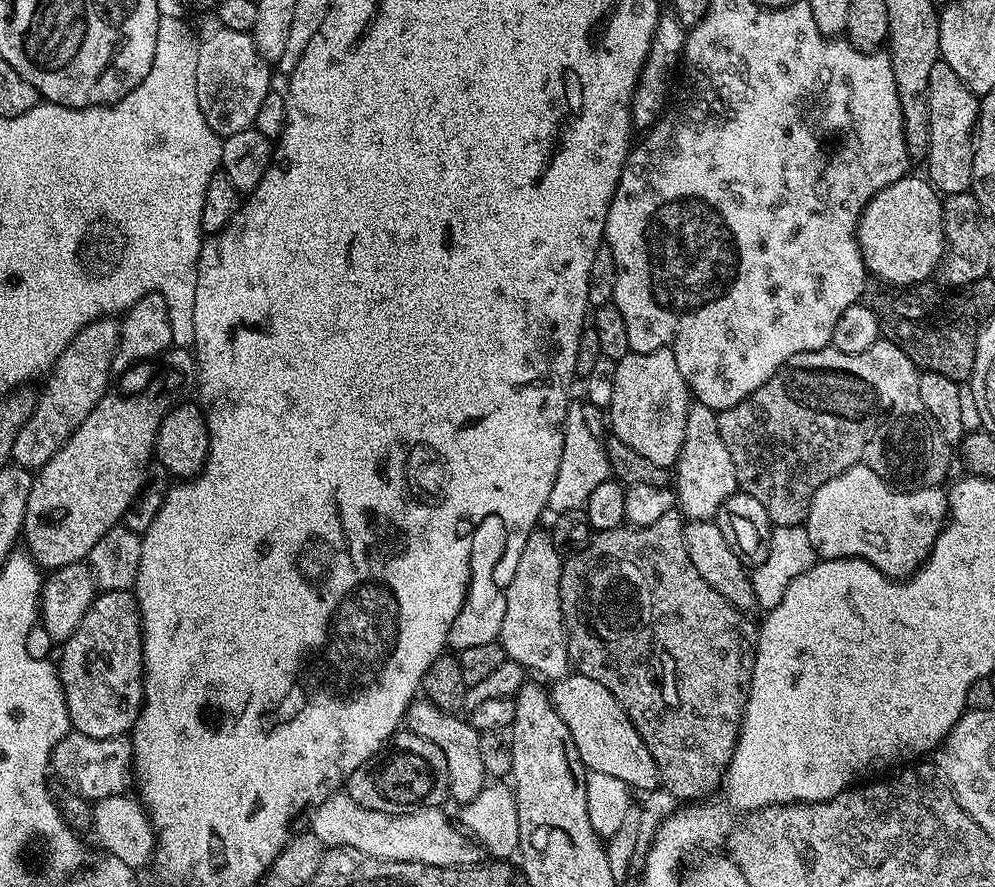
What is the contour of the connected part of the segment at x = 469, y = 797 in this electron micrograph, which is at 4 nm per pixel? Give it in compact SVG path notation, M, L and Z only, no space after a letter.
M418 698L414 700L408 708L408 713L405 716L405 723L407 729L418 734L419 737L426 738L434 745L438 746L442 750L442 754L445 755L447 760L447 786L449 797L454 801L456 800L457 805L463 806L474 800L482 787L486 784L486 773L482 766L482 754L479 753L480 733L476 732L472 726L468 724L467 719L463 717L458 718L459 715L442 711L441 708L434 706L428 702L427 699Z

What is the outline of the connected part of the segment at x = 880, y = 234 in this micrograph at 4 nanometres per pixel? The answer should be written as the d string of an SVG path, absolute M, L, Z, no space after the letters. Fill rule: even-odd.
M909 174L890 182L862 210L856 227L856 241L865 269L875 279L917 280L929 268L940 267L944 258L944 205L941 193L923 175Z

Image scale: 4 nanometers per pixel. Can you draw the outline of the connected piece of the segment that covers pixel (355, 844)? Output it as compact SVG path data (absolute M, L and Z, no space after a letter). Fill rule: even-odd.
M347 791L335 792L322 806L312 811L310 831L328 848L353 848L370 854L370 858L390 862L418 862L426 866L458 868L481 863L482 848L471 835L448 821L443 807L423 808L410 814L386 814L358 806Z

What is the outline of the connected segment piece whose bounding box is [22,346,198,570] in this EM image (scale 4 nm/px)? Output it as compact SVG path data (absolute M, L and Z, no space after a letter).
M171 347L163 353L164 369L157 380L152 380L141 392L132 392L129 396L105 394L98 406L86 414L86 422L74 430L74 434L61 446L32 477L30 498L26 502L24 530L22 533L26 551L41 569L51 570L87 561L90 550L94 550L98 538L106 534L114 525L123 521L130 502L140 493L144 481L148 479L148 470L154 460L158 430L168 412L185 403L193 395L198 384L198 369L192 348Z

